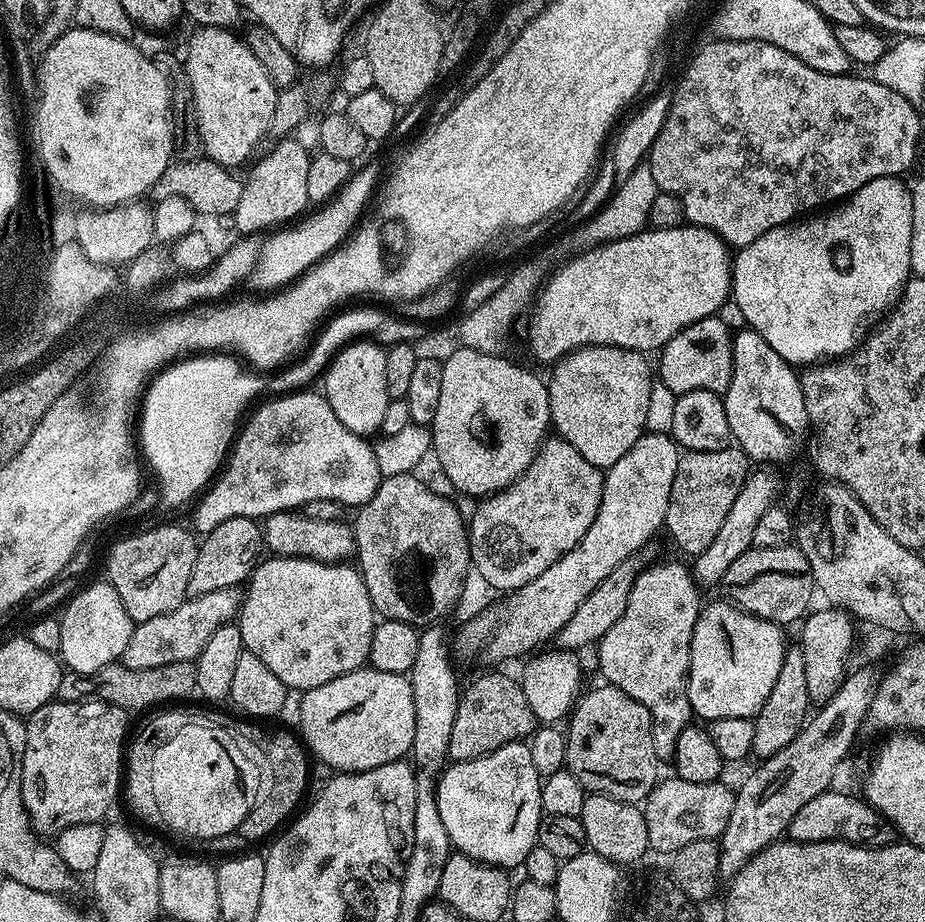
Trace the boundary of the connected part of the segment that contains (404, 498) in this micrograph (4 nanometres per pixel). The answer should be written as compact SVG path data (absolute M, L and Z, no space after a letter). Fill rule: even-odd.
M406 472L402 474L398 474L397 476L385 476L383 479L381 479L381 482L379 486L376 488L375 494L370 497L366 503L359 505L358 511L360 512L356 516L356 520L354 519L354 531L356 533L356 550L354 553L355 559L360 559L360 564L358 563L358 571L360 573L360 576L363 578L363 580L366 582L366 590L370 594L370 602L372 603L373 609L383 619L385 620L401 620L402 622L406 622L407 624L411 624L413 626L432 626L435 625L437 622L440 622L440 619L443 618L444 615L447 614L448 611L451 610L452 607L455 606L456 603L460 600L460 595L464 592L464 583L468 580L468 572L470 576L470 569L472 568L472 551L468 548L468 529L466 527L466 520L464 517L464 520L462 517L460 517L460 512L458 509L455 508L454 505L452 505L453 501L449 499L447 496L443 496L442 494L436 494L434 491L430 490L429 486L424 486L422 482L416 478L412 472Z

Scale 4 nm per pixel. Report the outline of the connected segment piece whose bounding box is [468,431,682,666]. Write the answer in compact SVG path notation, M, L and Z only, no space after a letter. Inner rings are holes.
M651 432L640 436L638 442L634 442L634 446L630 446L630 450L626 450L626 454L622 454L622 458L618 458L618 462L614 462L614 466L604 472L602 502L598 506L598 514L594 514L594 522L590 522L590 530L582 534L582 542L578 542L574 550L562 554L562 558L558 558L558 562L554 562L550 570L538 574L534 582L526 582L526 586L507 593L497 604L490 605L481 616L476 616L469 622L468 632L472 637L468 644L472 648L480 648L481 654L492 663L489 665L500 666L503 660L512 660L515 656L527 657L541 646L547 645L544 643L551 641L560 633L562 626L566 626L566 622L574 618L574 610L578 610L578 606L586 602L590 590L594 590L598 582L602 582L602 578L614 574L614 570L618 570L622 562L633 559L637 555L635 552L656 531L664 528L670 490L674 486L674 474L678 474L682 452L671 435Z

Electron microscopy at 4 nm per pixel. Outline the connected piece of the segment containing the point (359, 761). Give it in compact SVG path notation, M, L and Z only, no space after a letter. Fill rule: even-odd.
M365 666L334 678L334 682L326 682L326 686L314 686L314 690L303 693L299 699L299 735L307 751L319 763L328 765L337 773L374 770L378 766L405 759L411 753L414 742L414 694L411 679L407 675L399 676L393 672Z

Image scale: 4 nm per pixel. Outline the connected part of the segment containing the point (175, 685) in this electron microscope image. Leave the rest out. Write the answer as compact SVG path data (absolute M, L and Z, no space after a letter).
M193 661L170 662L170 666L154 666L150 670L132 670L123 662L106 665L92 677L85 678L76 672L65 671L58 682L56 696L61 700L78 702L85 699L86 694L95 693L101 700L123 708L129 714L144 712L155 704L168 706L171 700L184 700L196 692L196 665Z

